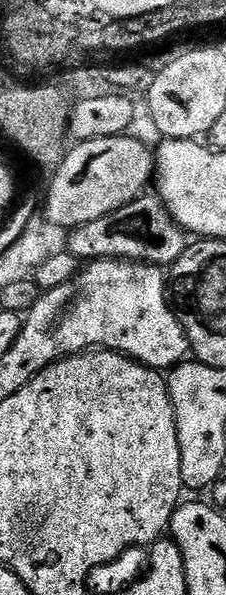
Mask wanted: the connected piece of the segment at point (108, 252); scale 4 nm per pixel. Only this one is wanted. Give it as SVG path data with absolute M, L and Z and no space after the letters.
M140 196L129 205L121 207L101 220L89 220L89 224L74 227L67 236L66 251L84 263L101 258L118 258L124 262L145 262L149 266L170 267L189 245L183 227L175 224L170 211L158 196Z

